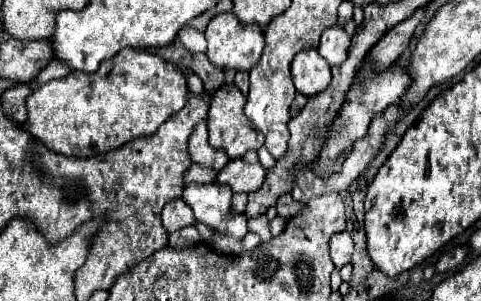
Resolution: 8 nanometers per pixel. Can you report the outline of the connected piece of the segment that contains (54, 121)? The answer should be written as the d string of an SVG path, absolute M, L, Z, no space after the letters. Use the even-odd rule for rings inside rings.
M120 50L94 74L70 72L30 94L26 130L50 150L66 156L98 156L126 142L148 136L188 100L186 76L172 62L144 50Z

